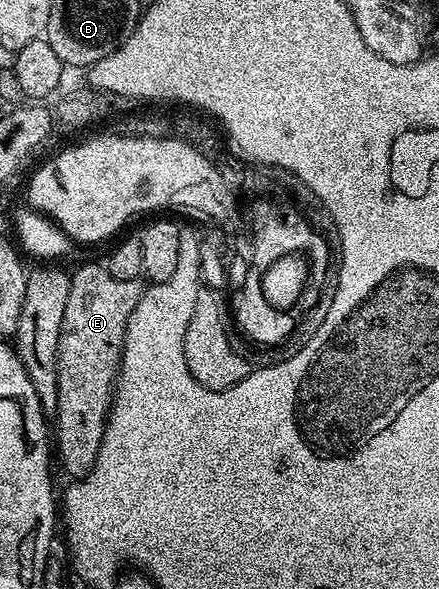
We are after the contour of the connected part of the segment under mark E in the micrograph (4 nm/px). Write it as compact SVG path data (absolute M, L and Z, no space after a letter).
M102 262L87 263L84 267L77 268L71 275L69 305L65 309L65 317L61 325L61 341L57 345L57 409L53 412L53 439L57 444L58 466L60 463L71 474L70 478L72 480L82 479L83 476L89 473L89 469L93 469L93 465L97 461L97 453L101 449L101 441L107 424L107 415L111 411L111 401L115 394L115 381L119 378L119 363L123 360L123 342L129 325L129 317L133 313L133 309L137 309L137 301L141 301L144 290L144 284L139 279L113 277L113 273L109 273Z

